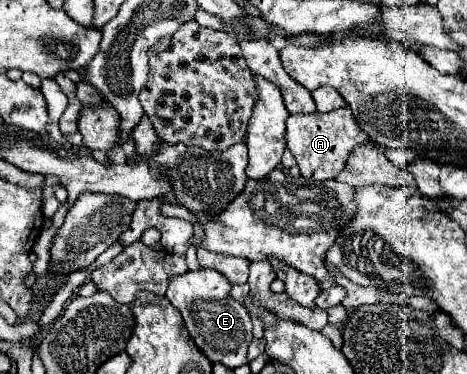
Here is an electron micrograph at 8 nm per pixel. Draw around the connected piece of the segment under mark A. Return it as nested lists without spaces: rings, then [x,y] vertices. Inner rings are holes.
[[[349,107],[335,109],[329,113],[311,113],[311,115],[289,115],[287,117],[287,131],[285,131],[285,143],[287,149],[295,155],[297,167],[305,179],[313,181],[325,181],[337,177],[337,173],[345,167],[345,161],[357,143],[365,143],[365,133],[361,133],[361,127],[357,125],[353,113],[349,113]]]

